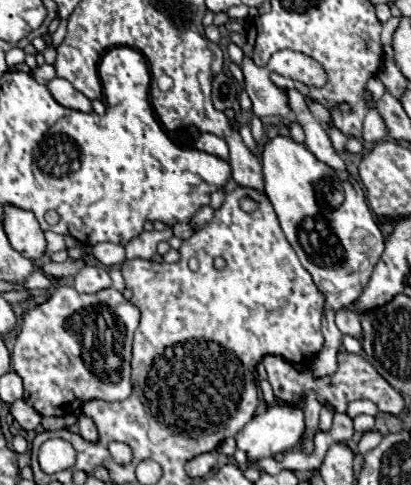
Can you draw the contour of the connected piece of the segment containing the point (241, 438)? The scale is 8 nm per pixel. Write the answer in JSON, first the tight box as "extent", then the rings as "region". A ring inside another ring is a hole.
{"extent":[236,404,306,458],"region":[[[274,404],[264,414],[254,416],[238,434],[236,434],[236,446],[244,450],[250,458],[266,458],[274,456],[278,452],[286,452],[290,448],[298,448],[302,442],[302,436],[306,432],[304,426],[304,412],[302,408],[294,404]]]}

